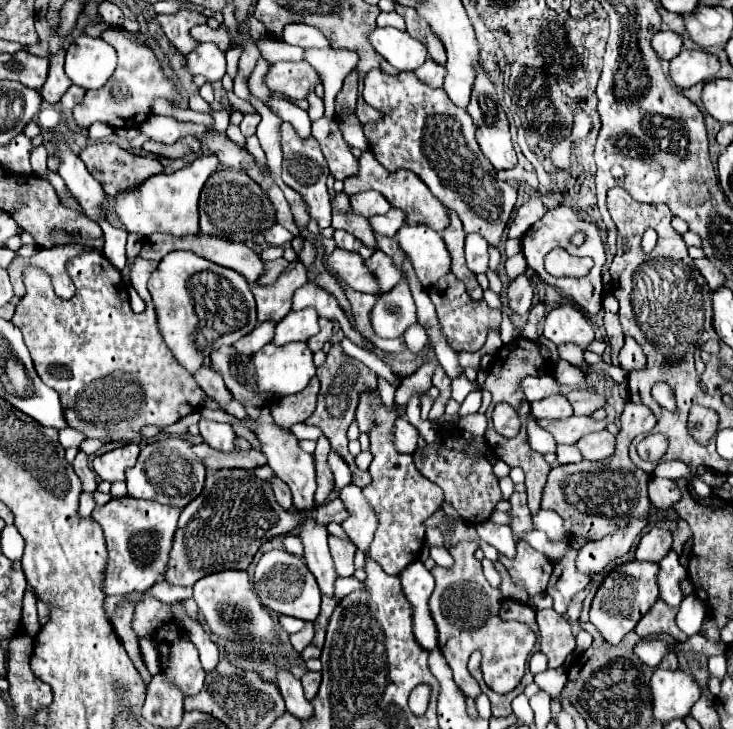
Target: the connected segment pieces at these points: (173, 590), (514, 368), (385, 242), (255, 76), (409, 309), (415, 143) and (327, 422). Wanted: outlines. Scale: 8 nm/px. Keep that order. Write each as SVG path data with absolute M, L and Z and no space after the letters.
M159 578L157 584L153 588L147 590L147 594L151 594L153 598L165 602L165 604L173 604L175 600L185 600L185 598L191 598L193 590L191 588L179 588L179 586L173 586L173 584L167 584L167 580Z
M519 336L515 342L505 344L495 354L493 364L489 368L489 374L487 374L487 380L485 380L485 390L489 390L493 394L493 402L491 402L489 410L487 410L487 418L491 416L491 410L495 408L497 402L507 402L507 404L511 404L519 412L519 416L523 418L523 422L527 422L527 416L531 414L531 406L529 406L527 400L523 400L523 392L521 392L519 384L527 376L543 376L547 372L551 372L551 362L541 356L541 352L539 352L539 348L537 348L535 342Z
M375 234L375 240L377 240L379 248L381 248L387 256L391 256L391 258L395 260L395 264L401 268L401 262L403 262L403 252L399 250L397 240L395 240L395 238L387 238L387 236L379 236L379 234Z
M259 60L257 62L257 68L253 70L253 74L249 76L249 88L251 88L251 92L259 98L259 100L265 100L267 98L267 94L271 94L269 92L269 88L267 88L267 84L265 84L265 74L267 74L267 70L269 70L269 62L267 60Z
M401 280L391 292L379 294L371 310L371 326L381 338L401 338L405 330L417 322L417 308L411 290Z
M375 68L373 72L367 72L363 98L369 106L373 106L375 110L383 114L379 122L367 122L363 126L365 138L369 142L369 150L373 152L373 156L377 156L379 164L389 172L395 172L401 168L415 172L427 184L433 196L437 196L449 210L453 210L459 216L467 234L477 232L491 246L497 246L505 230L505 224L509 220L509 214L515 206L517 190L509 186L507 182L497 180L497 172L493 164L479 150L479 144L475 140L475 124L471 116L463 108L451 104L443 88L431 88L423 84L421 80L417 80L413 72L401 72L397 76L389 76L381 72L379 68Z
M333 344L333 348L327 354L327 360L323 362L323 366L317 368L317 378L321 382L321 390L319 390L319 396L317 396L317 408L307 418L307 424L319 426L323 430L323 434L333 444L333 452L337 452L349 464L351 474L353 474L351 482L359 488L365 488L367 484L371 484L371 474L357 470L355 460L347 450L347 428L355 420L355 408L357 408L357 402L359 402L359 394L365 388L377 388L377 374L373 370L369 370L363 362L359 362L351 356L345 356L339 344Z

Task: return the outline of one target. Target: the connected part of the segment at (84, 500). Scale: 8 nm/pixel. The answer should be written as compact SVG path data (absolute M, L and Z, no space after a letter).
M82 492L79 499L79 515L82 518L89 517L96 507L92 493Z

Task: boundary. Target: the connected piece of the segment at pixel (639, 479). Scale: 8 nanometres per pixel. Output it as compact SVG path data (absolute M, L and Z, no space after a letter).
M627 402L621 414L621 432L617 436L617 448L613 456L601 462L579 462L579 464L563 464L551 468L547 476L547 484L543 488L543 510L553 510L563 516L563 526L567 528L567 536L571 538L587 538L601 540L617 528L627 528L635 516L643 516L647 522L667 522L675 520L675 510L667 512L667 516L653 516L655 508L651 508L651 500L647 496L647 474L639 470L629 458L631 440L637 434L649 434L655 426L655 416L643 404Z

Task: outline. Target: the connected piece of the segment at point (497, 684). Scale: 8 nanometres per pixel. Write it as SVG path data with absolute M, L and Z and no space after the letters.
M461 542L449 552L455 558L453 568L435 566L431 570L435 578L435 590L429 598L429 610L439 630L439 650L453 670L453 680L471 698L479 696L479 684L467 670L467 660L473 650L483 652L483 678L487 686L499 694L511 692L523 678L527 656L535 646L535 634L529 626L519 622L505 622L499 618L501 590L491 588L483 576L481 562L473 556L479 546L475 542Z

